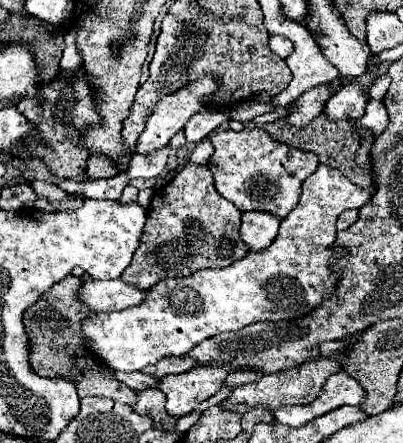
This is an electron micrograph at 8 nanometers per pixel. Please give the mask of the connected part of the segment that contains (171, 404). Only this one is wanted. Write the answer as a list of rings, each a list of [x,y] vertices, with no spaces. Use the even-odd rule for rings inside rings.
[[[197,365],[181,375],[163,377],[159,389],[167,395],[167,413],[179,419],[195,411],[221,389],[227,373],[225,365]]]

